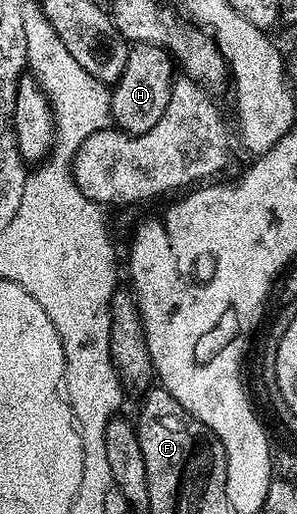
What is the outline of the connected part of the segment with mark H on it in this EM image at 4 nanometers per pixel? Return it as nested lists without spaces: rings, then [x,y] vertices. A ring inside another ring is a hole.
[[[135,43],[131,47],[128,62],[124,62],[124,74],[120,74],[110,94],[112,120],[121,131],[130,136],[139,136],[160,122],[176,79],[174,68],[176,72],[171,53],[160,44]]]

